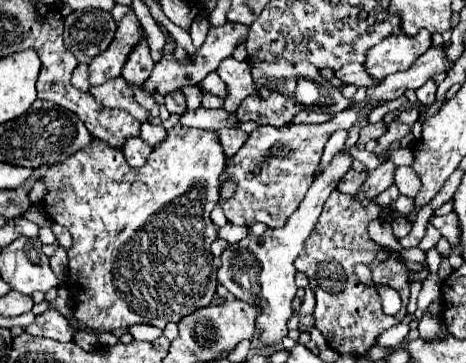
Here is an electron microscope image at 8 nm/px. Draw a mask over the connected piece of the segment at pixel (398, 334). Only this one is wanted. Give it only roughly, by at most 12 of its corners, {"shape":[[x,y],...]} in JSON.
{"shape":[[398,323],[384,331],[376,345],[396,347],[410,327]]}

